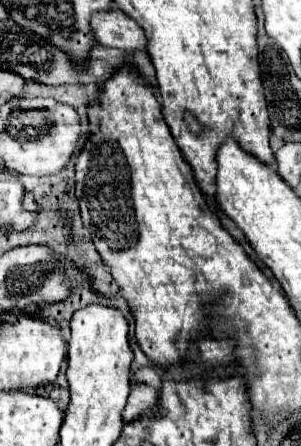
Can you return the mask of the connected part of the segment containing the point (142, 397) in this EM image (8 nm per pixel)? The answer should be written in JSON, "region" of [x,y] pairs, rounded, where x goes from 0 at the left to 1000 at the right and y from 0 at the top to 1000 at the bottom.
{"region":[[[449,859],[435,863],[435,881],[422,895],[422,908],[409,917],[409,939],[442,944],[462,939],[468,930],[508,922],[522,913],[522,872],[482,863],[482,859]]]}

